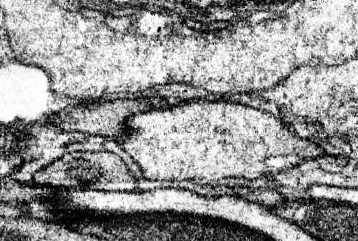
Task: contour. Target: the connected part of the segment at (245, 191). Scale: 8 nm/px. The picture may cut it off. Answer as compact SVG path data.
M213 186L213 196L221 196L221 194L237 194L241 198L253 200L265 208L275 208L281 206L283 196L275 190L249 190L249 188L227 188L227 186Z

